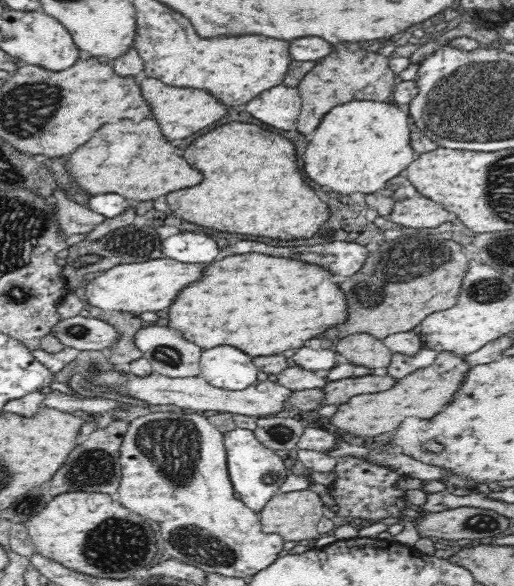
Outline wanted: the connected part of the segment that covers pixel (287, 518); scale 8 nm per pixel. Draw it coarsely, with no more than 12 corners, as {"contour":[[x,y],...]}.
{"contour":[[275,492],[260,510],[265,535],[320,541],[321,499]]}

